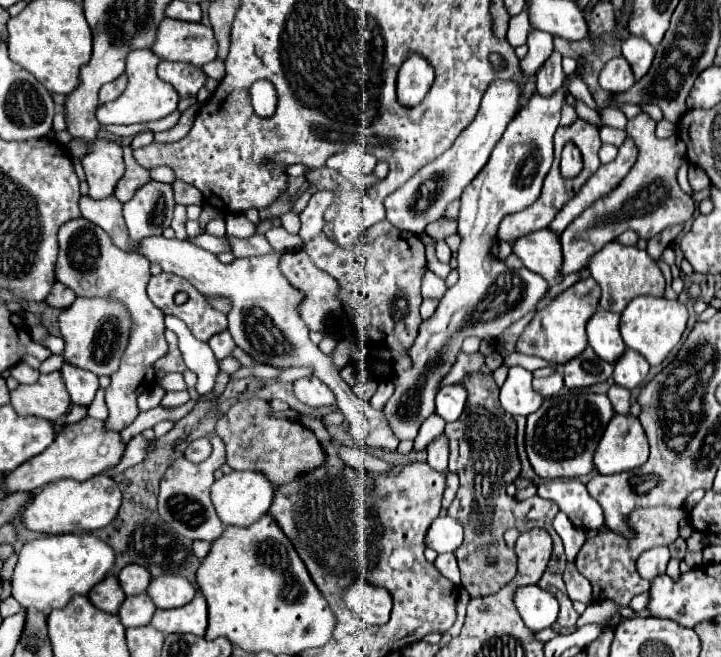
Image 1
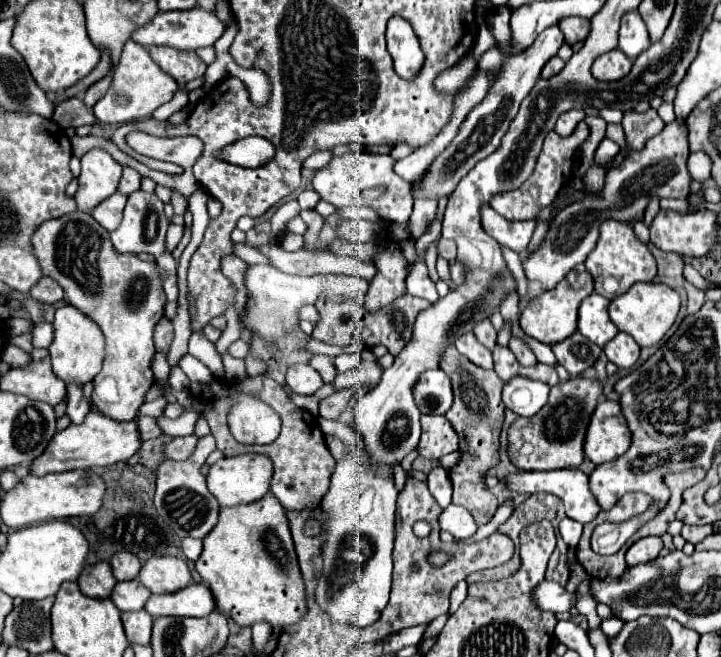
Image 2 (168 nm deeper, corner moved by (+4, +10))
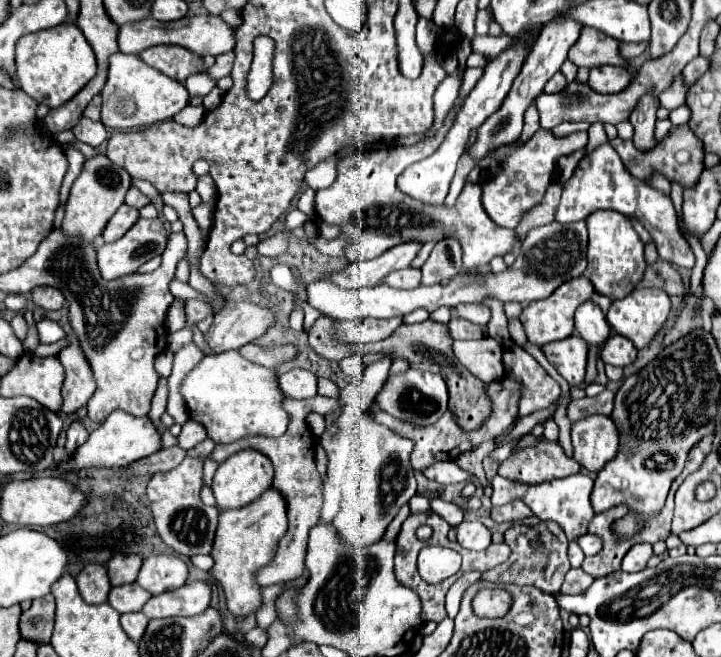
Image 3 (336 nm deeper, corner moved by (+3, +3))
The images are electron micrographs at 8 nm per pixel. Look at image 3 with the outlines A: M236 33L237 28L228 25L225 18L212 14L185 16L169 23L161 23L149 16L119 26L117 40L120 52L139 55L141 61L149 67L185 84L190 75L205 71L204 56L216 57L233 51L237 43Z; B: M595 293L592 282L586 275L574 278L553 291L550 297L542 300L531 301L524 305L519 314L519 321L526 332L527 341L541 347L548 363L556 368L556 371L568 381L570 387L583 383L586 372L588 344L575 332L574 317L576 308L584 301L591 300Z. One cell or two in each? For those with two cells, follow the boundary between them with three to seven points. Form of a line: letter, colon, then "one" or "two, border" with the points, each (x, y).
A: two, border (138, 54), (148, 46), (173, 43), (189, 48), (202, 58)
B: two, border (574, 332), (563, 338), (547, 342), (541, 348)

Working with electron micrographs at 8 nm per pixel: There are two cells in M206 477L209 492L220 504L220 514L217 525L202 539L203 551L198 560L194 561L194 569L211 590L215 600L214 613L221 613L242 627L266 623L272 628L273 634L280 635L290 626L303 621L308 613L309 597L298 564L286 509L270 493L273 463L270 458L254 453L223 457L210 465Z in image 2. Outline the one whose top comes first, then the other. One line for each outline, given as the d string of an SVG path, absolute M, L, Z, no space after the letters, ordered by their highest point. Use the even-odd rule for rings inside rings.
M247 453L240 456L223 457L210 465L207 477L209 492L215 496L222 508L251 504L270 493L273 463L262 454Z
M267 493L251 504L220 507L217 525L203 537L202 541L203 551L198 560L194 561L194 569L211 590L215 600L214 613L221 613L242 627L266 623L270 625L275 635L280 635L290 626L298 625L300 621L303 621L308 613L309 597L298 564L286 509L273 496L273 493Z

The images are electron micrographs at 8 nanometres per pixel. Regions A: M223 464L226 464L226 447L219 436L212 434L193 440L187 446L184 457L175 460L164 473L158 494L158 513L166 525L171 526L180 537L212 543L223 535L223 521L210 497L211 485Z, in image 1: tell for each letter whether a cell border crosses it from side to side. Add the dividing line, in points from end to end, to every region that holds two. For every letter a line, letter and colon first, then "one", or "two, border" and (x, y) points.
A: two, border (209, 436), (211, 451), (205, 459), (194, 463), (184, 457)

